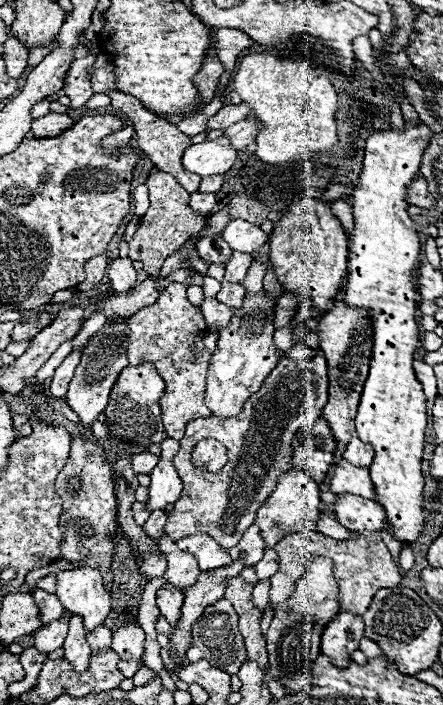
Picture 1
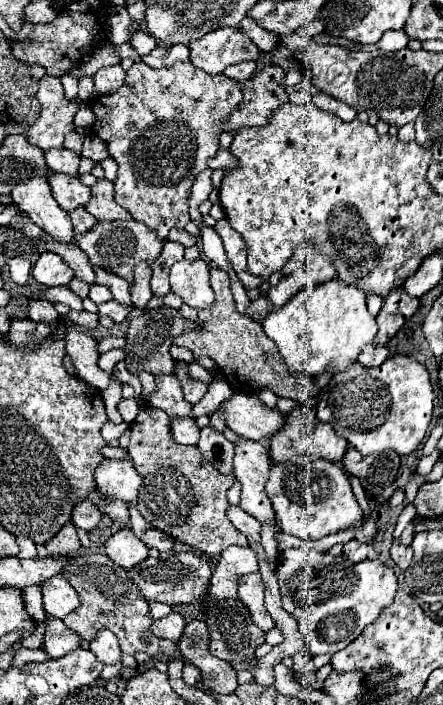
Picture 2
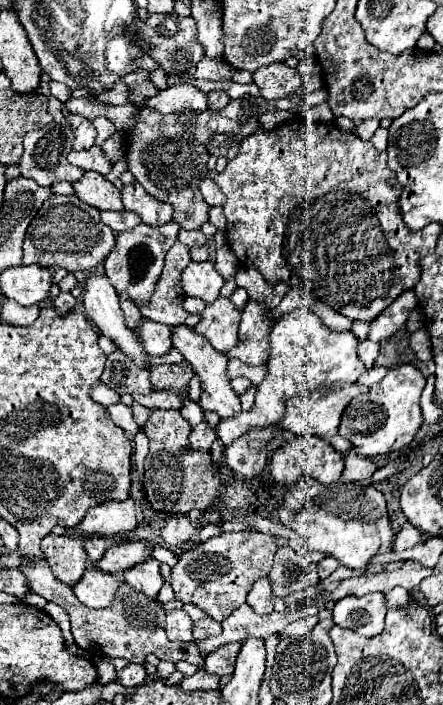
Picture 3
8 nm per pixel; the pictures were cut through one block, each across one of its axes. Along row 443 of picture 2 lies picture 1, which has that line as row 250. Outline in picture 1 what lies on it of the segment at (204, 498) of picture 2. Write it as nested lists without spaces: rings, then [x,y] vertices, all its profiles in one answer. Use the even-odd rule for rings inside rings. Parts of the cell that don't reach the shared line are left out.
[[[154,172],[146,178],[144,184],[150,190],[150,208],[140,218],[138,230],[128,244],[130,244],[130,258],[140,260],[144,264],[144,270],[150,276],[156,276],[164,260],[170,254],[174,254],[180,248],[180,244],[188,242],[194,234],[198,234],[206,226],[206,218],[200,218],[196,212],[190,210],[188,206],[190,194],[184,188],[180,188],[180,184],[170,174]]]

